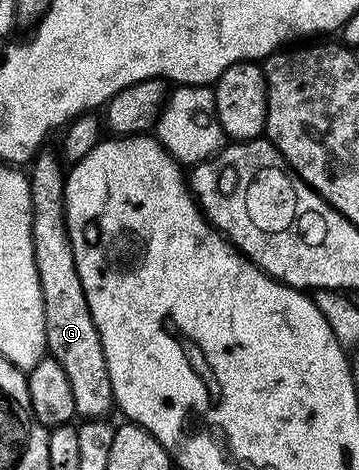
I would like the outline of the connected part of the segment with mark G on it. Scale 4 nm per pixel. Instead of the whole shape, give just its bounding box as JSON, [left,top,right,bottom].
[27,152,114,419]

